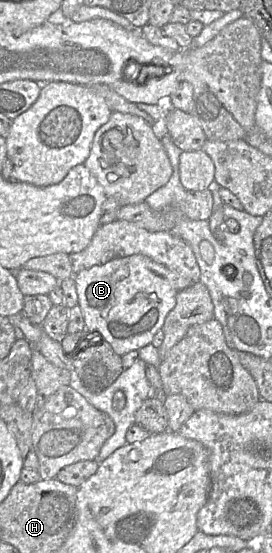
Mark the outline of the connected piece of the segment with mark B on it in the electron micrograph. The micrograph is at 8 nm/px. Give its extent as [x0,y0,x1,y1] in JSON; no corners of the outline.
[73,254,178,357]

